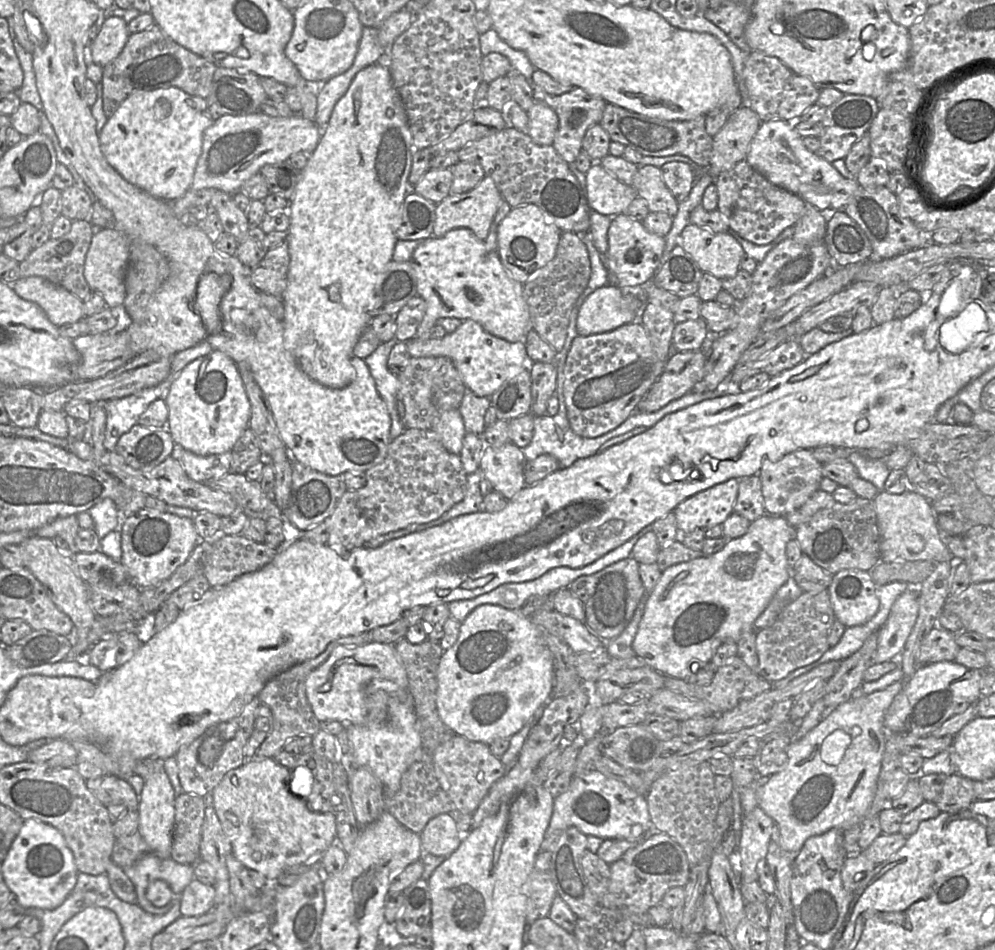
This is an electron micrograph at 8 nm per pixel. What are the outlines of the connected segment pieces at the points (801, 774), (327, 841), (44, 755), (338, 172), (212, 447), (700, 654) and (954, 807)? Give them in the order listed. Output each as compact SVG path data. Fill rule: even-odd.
M896 681L883 690L849 700L829 710L821 722L803 738L793 740L787 749L787 764L781 771L761 781L757 789L758 806L777 824L782 848L796 855L805 841L830 829L847 830L859 824L875 795L877 780L886 748L884 726L886 711L905 683Z
M251 758L228 771L211 791L212 806L231 844L231 853L268 880L276 879L290 866L314 860L337 842L333 813L311 811L289 790L290 776L290 770L273 758Z
M54 739L29 753L28 761L50 767L74 767L77 753L65 739Z
M377 63L368 65L360 70L353 78L346 93L338 100L332 111L325 129L321 129L321 138L315 150L311 153L306 166L301 170L299 182L296 185L293 197L288 200L287 208L290 225L286 232L289 248L289 269L287 285L282 296L284 304L284 347L293 355L300 369L312 380L330 388L343 388L356 377L356 371L351 364L353 350L363 330L370 325L372 297L379 277L385 271L387 264L392 260L395 244L398 241L397 230L401 224L403 202L405 196L411 192L408 177L412 165L412 134L408 125L406 110L401 97L394 86L389 68Z
M212 350L186 365L171 384L166 404L168 407L167 431L175 444L194 454L206 456L231 451L246 430L251 417L251 404L236 363L224 352Z
M766 513L751 522L743 536L727 539L720 551L666 568L648 594L645 610L632 643L635 655L663 675L684 680L690 674L690 664L693 664L693 661L709 663L722 643L737 643L743 632L754 628L754 621L792 575L787 561L786 545L794 537L795 527L783 516Z
M958 773L949 775L942 792L935 803L941 812L959 812L968 808L977 800L972 780Z

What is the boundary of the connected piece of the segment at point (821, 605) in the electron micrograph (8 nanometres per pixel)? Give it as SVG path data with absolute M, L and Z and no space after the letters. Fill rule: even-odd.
M803 592L789 603L776 620L756 632L757 674L768 682L783 679L797 668L817 661L828 649L828 633L835 620L829 592Z

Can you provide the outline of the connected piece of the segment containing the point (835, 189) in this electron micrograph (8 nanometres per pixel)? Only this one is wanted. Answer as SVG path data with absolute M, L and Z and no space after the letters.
M762 122L750 143L745 160L769 182L799 196L808 206L821 212L843 209L861 188L855 178L844 178L831 163L809 151L803 143L803 137L795 130L794 122Z

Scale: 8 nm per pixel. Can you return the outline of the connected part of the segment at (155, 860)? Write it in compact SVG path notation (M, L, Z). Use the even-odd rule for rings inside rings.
M147 853L143 855L136 864L123 869L123 871L135 887L138 900L137 905L139 905L144 911L154 915L161 915L166 913L174 904L176 904L176 899L178 899L180 903L182 892L184 891L185 887L194 879L193 865L180 864L171 859L170 857L159 858L153 853ZM155 879L166 881L172 892L177 893L177 898L175 899L175 896L173 896L172 893L171 901L163 907L153 906L146 897L146 890L148 885L152 880Z

